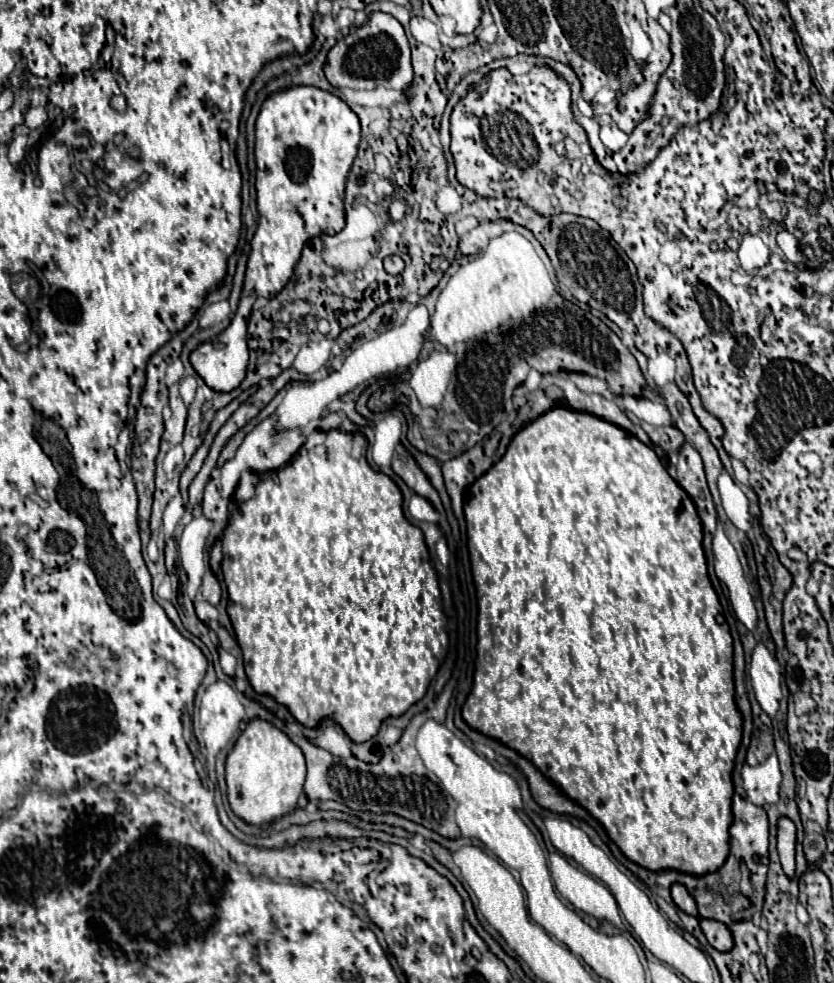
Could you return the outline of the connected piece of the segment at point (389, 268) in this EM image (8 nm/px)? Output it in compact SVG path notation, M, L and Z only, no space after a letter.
M391 255L391 257L387 257L387 259L383 259L383 263L385 263L385 271L387 273L391 273L391 275L397 275L397 273L401 273L403 271L403 259L401 257L395 257L395 255Z

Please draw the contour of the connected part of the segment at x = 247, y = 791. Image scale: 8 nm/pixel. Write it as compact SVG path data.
M253 719L245 725L225 763L227 799L235 815L253 825L271 823L297 807L305 781L305 757L301 749L273 723Z

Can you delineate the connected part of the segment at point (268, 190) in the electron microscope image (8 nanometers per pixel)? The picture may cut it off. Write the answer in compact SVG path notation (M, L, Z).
M287 87L279 89L261 105L255 121L255 189L257 189L257 231L253 235L243 281L243 303L255 303L257 297L273 297L289 281L293 267L301 257L307 239L319 233L337 233L345 225L343 191L349 169L357 155L361 139L359 117L337 95L319 87Z

